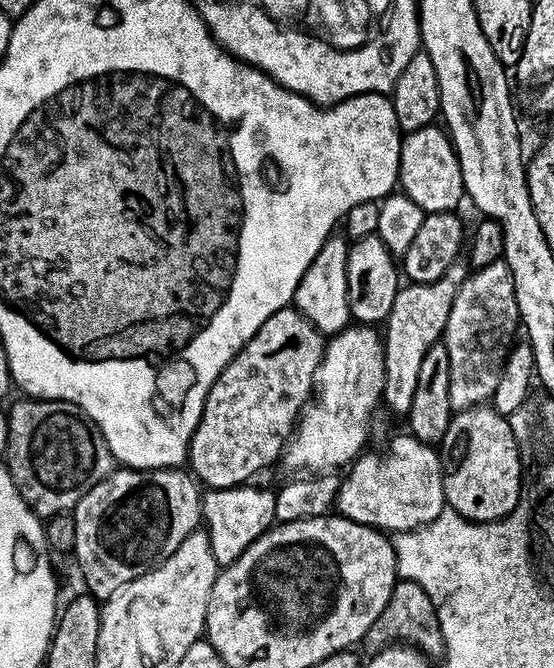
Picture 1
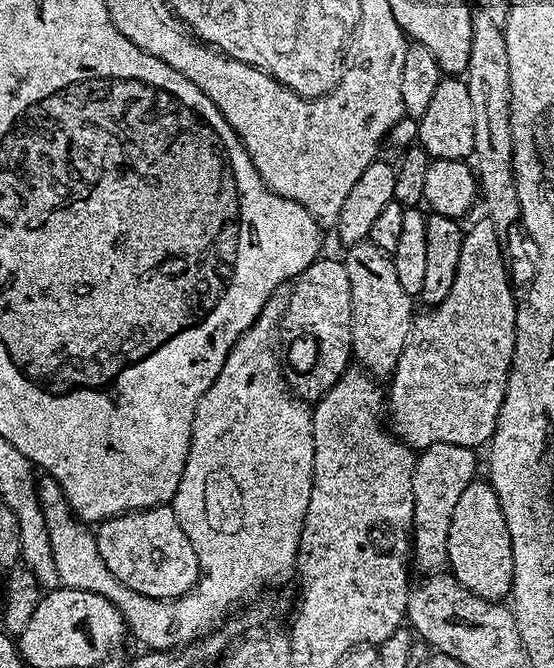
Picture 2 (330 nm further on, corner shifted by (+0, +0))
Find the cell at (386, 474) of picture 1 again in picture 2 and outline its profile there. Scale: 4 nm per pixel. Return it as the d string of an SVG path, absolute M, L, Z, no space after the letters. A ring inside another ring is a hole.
M438 442L423 449L416 457L412 479L414 510L410 533L412 532L412 548L416 551L416 564L421 568L421 573L436 574L447 565L450 518L454 518L454 506L458 503L462 490L466 490L466 486L477 479L476 455L473 449L466 446Z

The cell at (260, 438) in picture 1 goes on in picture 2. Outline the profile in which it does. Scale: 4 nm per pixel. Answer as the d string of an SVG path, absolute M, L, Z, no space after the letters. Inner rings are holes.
M324 259L315 260L291 285L288 304L286 300L282 308L282 336L293 340L293 354L312 352L312 365L305 372L290 376L291 391L305 402L315 402L325 396L330 386L340 380L340 375L348 371L353 359L350 278L346 278L343 259Z

